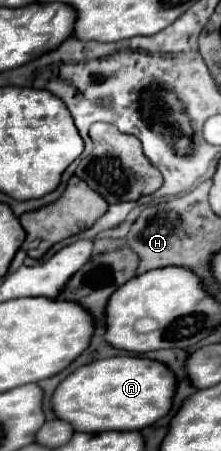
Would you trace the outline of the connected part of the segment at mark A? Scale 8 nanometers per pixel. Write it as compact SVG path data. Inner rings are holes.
M110 357L88 363L70 373L52 395L52 411L62 421L72 421L74 431L138 431L170 411L176 389L174 373L160 361L142 357Z

